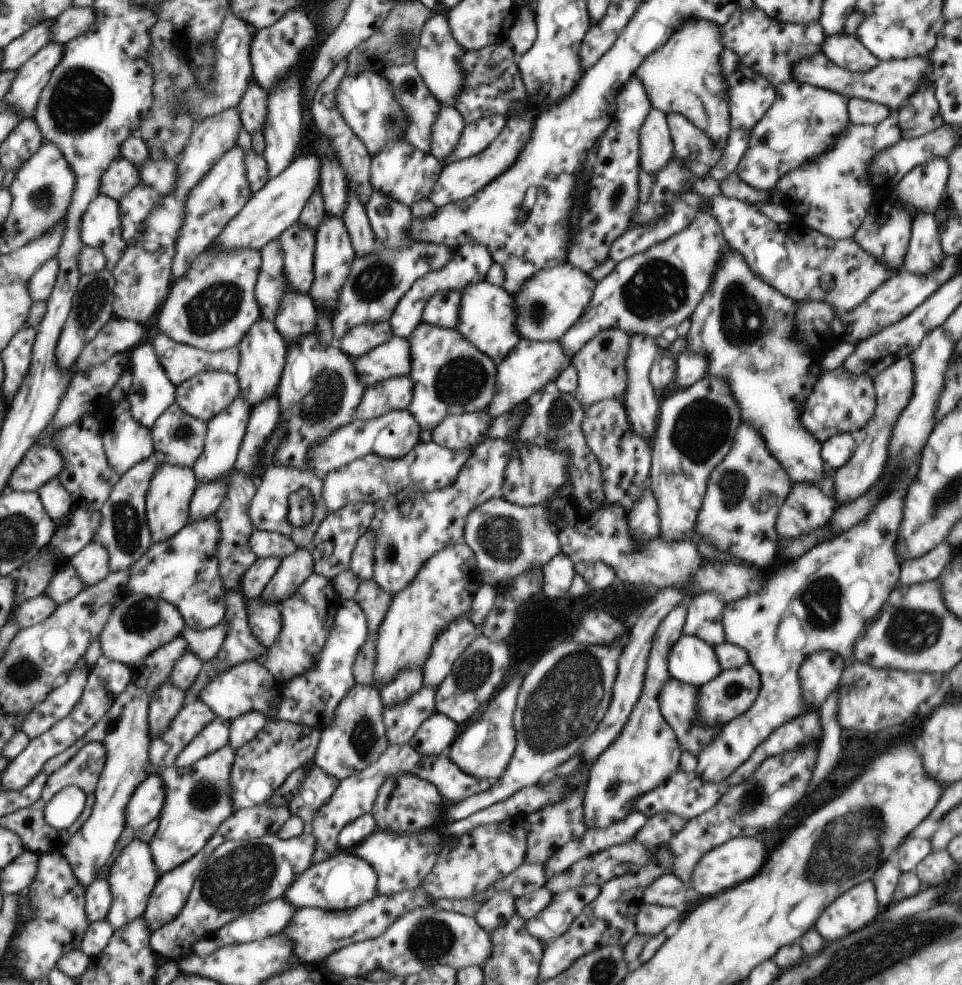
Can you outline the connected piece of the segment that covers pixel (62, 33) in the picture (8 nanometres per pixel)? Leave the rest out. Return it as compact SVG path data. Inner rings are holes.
M68 8L63 14L54 18L50 28L50 43L64 45L66 42L86 34L96 24L94 8Z

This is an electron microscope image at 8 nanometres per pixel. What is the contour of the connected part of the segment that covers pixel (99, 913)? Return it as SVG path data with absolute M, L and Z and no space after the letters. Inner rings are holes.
M106 877L97 878L85 890L85 914L89 923L107 919L112 905L112 886Z

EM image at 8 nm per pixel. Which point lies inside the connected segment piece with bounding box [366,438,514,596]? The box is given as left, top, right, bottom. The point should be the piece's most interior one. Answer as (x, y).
(402, 545)

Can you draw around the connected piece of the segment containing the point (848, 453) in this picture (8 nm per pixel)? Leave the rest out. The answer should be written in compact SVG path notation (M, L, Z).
M850 433L838 434L834 438L828 438L822 443L821 451L821 458L825 466L834 472L845 466L853 456L858 441L858 436L852 436Z

